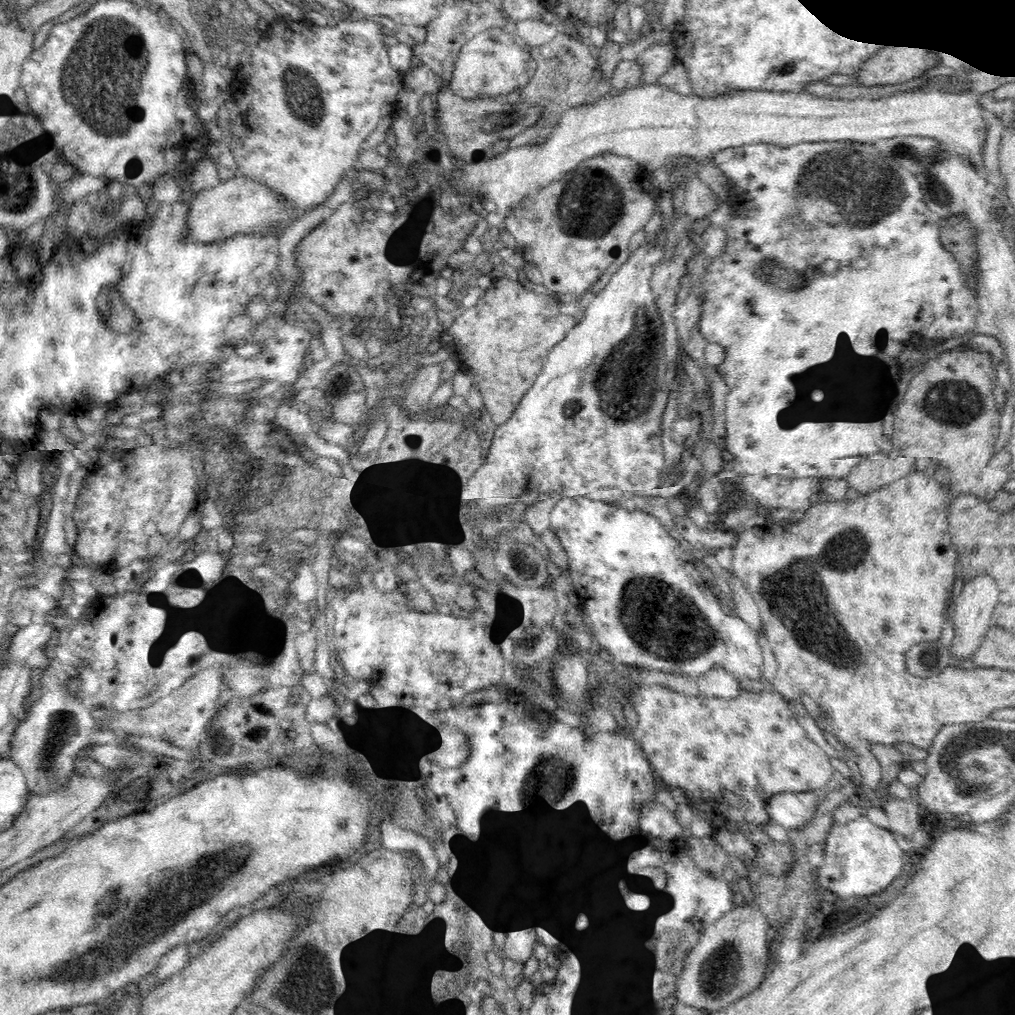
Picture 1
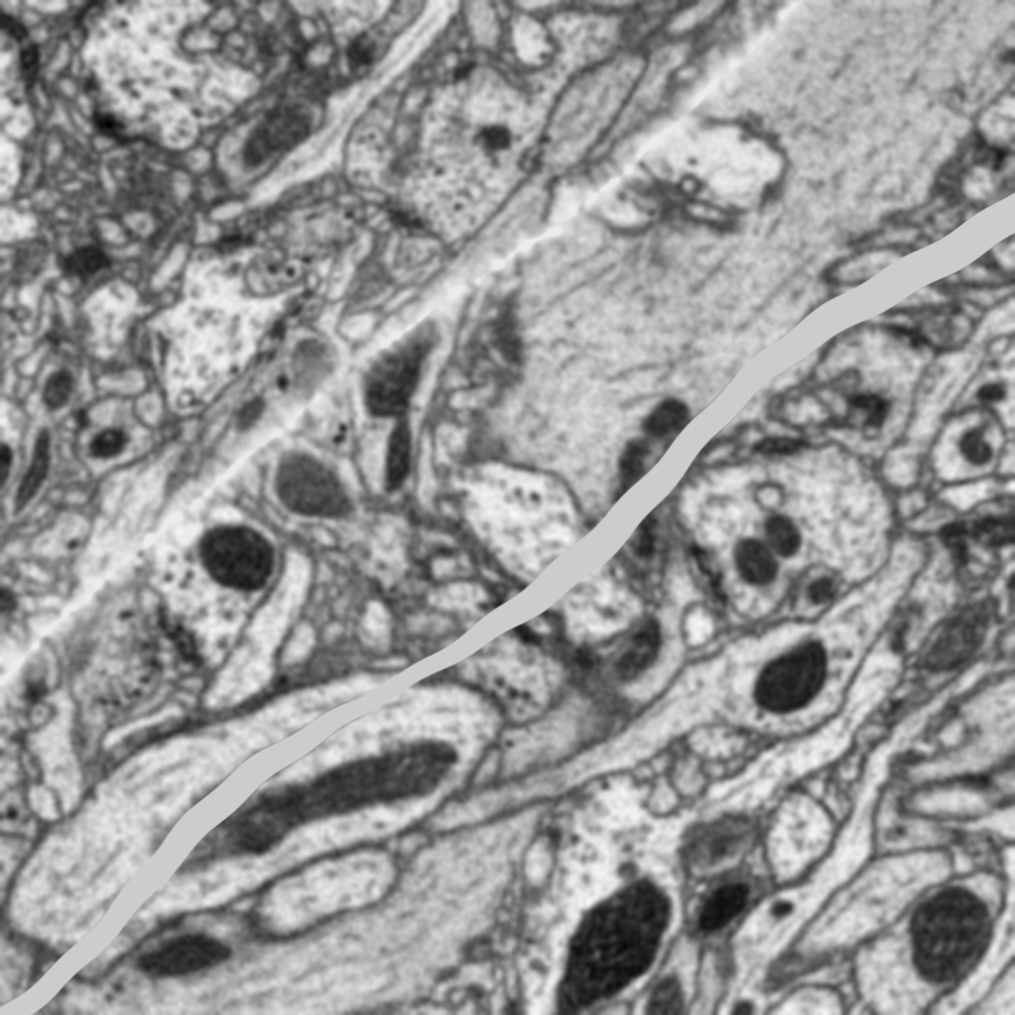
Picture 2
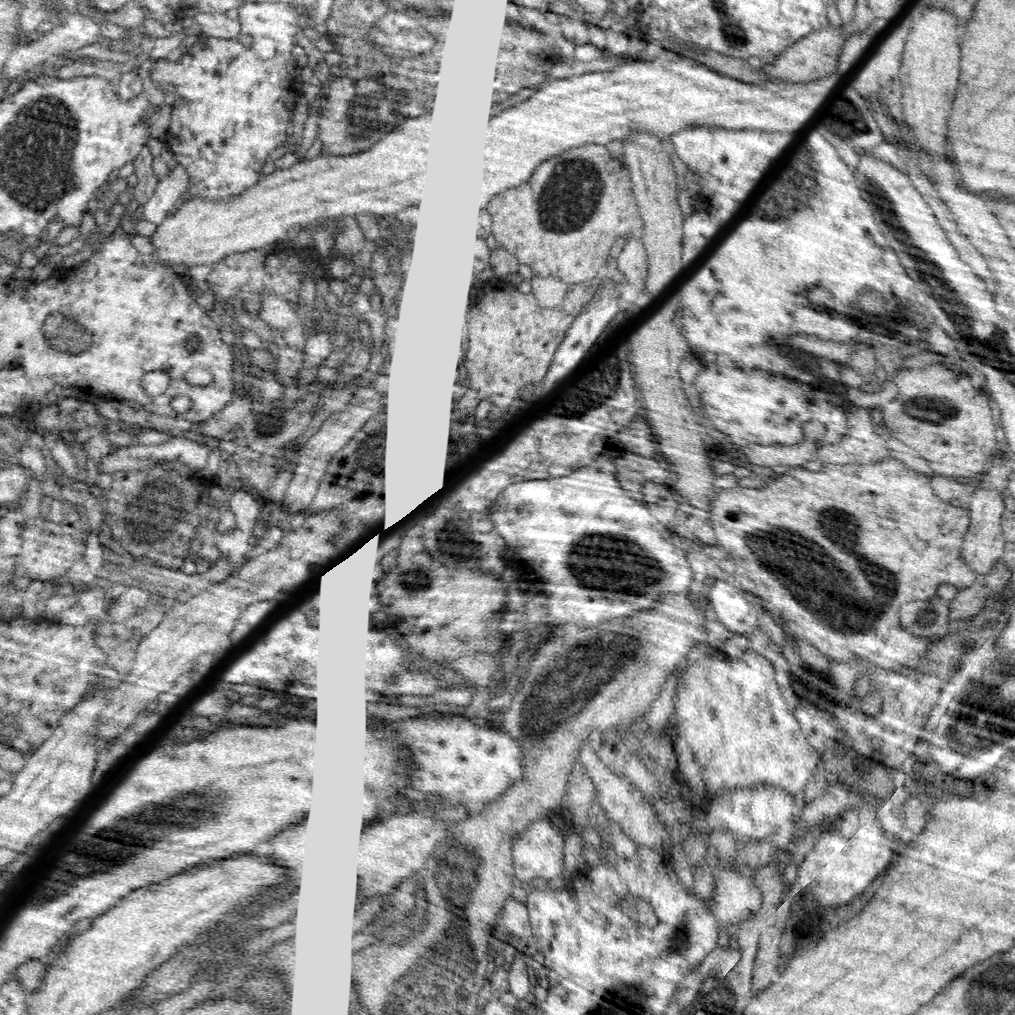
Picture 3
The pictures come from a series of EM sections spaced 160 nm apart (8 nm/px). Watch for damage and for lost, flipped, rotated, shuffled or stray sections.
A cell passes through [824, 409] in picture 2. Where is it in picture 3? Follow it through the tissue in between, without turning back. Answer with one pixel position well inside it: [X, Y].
[865, 447]

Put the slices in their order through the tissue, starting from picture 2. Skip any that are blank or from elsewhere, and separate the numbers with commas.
2, 3, 1

